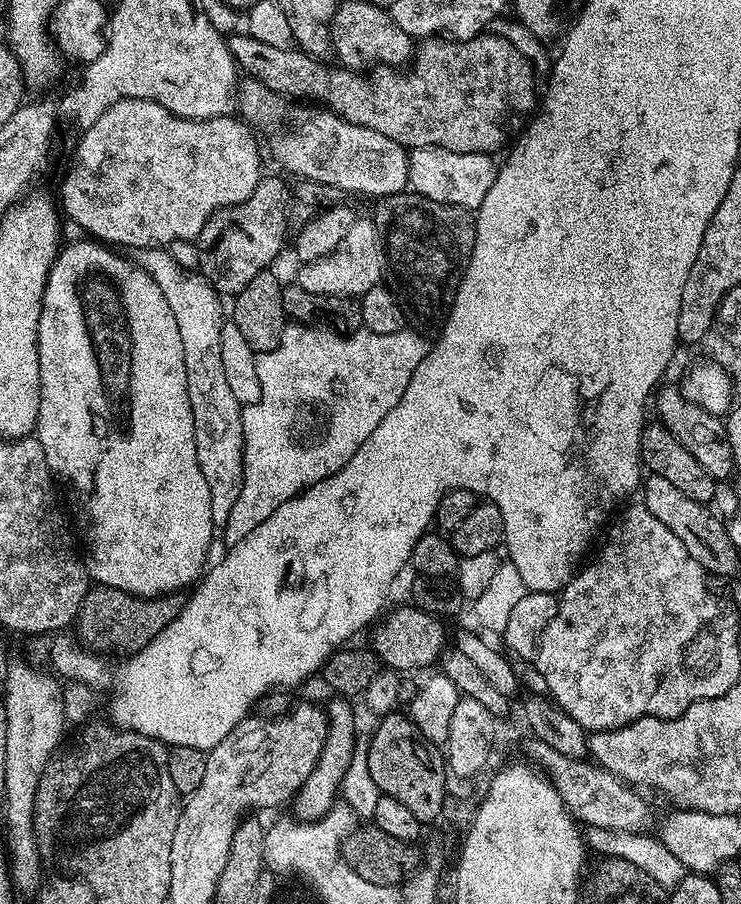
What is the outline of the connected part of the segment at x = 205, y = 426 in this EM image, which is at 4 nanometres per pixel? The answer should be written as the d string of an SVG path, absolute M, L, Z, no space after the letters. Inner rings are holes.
M167 247L146 248L139 253L138 263L158 287L170 305L170 311L178 321L178 334L182 334L182 354L186 358L186 386L190 394L190 406L194 410L194 442L198 454L198 466L202 466L202 475L206 477L206 486L210 486L210 518L213 525L222 526L234 514L234 502L242 494L244 477L244 427L242 426L242 405L234 394L230 394L230 385L226 382L226 373L222 370L222 342L220 341L220 303L222 297L212 283L199 271L189 270L175 261Z

